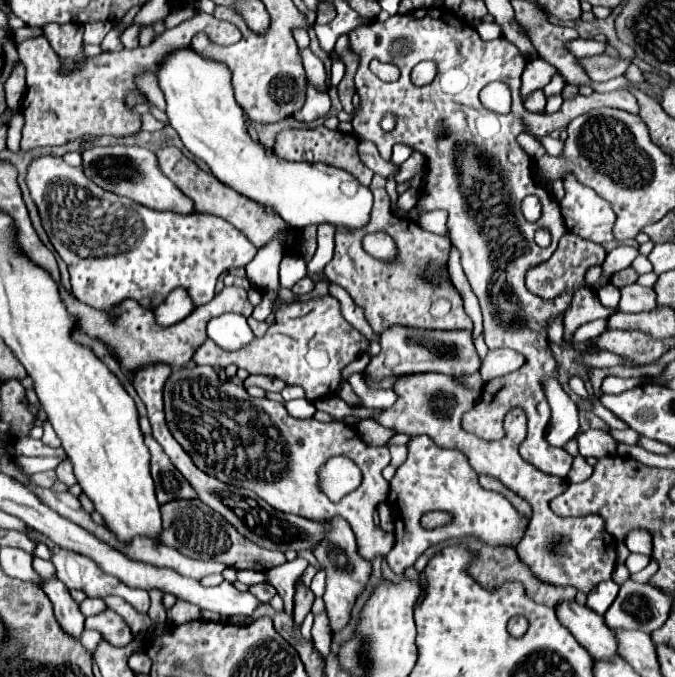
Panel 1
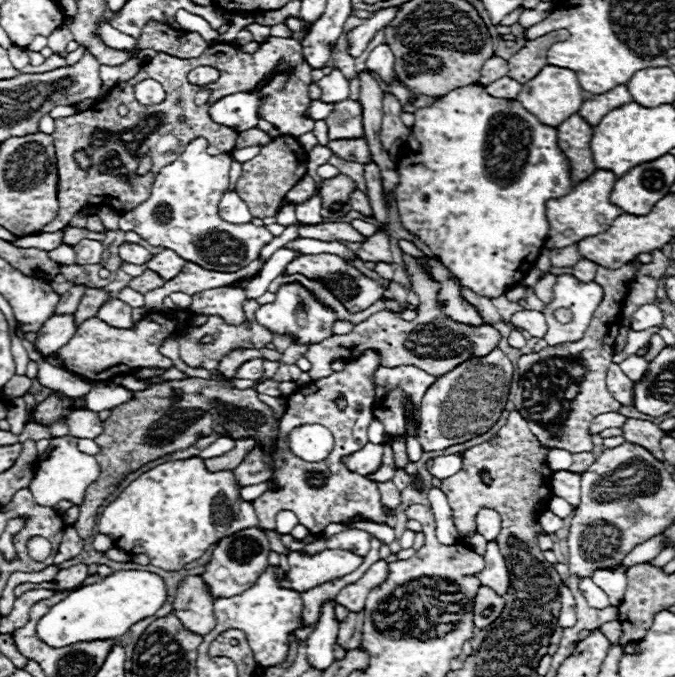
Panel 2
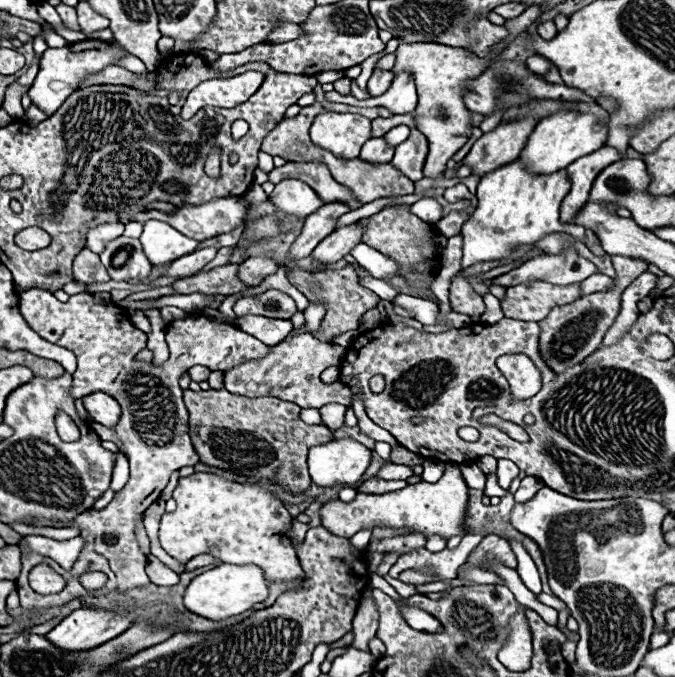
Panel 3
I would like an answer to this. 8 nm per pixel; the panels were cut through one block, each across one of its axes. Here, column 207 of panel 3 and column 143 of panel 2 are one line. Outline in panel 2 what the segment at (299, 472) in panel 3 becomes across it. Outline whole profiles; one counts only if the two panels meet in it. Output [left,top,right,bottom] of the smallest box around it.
[74,378,278,540]

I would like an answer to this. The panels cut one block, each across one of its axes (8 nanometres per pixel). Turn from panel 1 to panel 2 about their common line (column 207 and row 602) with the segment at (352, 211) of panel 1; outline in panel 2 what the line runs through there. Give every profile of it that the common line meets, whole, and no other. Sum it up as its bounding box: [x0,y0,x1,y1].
[36,570,166,648]

